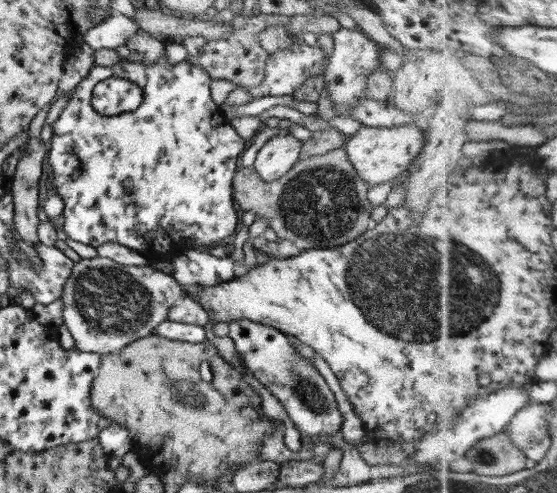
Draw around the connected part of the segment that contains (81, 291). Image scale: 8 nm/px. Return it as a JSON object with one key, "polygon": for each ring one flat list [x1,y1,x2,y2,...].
{"polygon":[[96,255,73,262,70,276,63,284,61,300,61,322,74,340,77,350,99,355,116,353,138,338,153,332,153,328,164,322,168,310,187,295,184,286,179,285,170,273,165,273,146,265,132,266,117,264,111,259]]}

